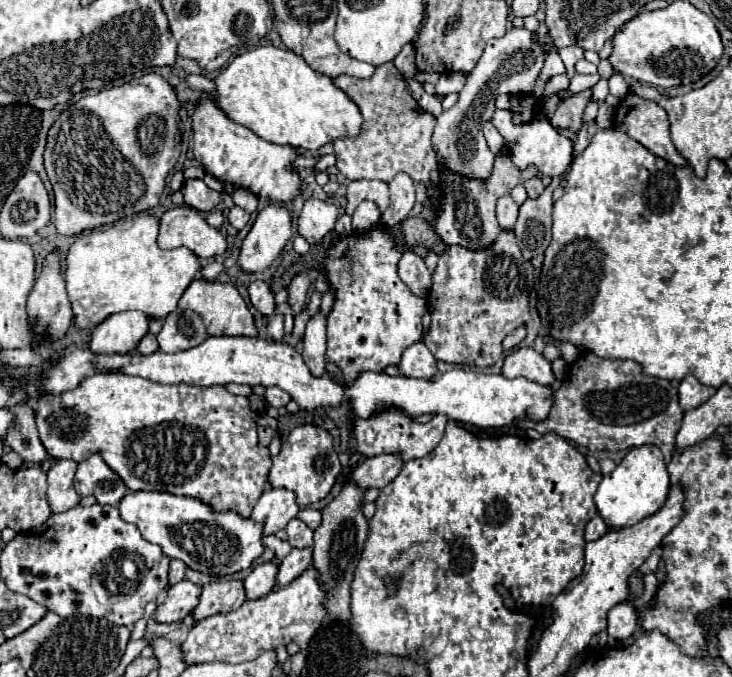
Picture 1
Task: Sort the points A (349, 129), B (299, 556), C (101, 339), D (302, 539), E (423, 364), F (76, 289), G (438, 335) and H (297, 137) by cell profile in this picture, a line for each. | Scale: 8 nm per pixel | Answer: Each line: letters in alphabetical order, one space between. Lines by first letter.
A H
B
C
D
E
F
G

